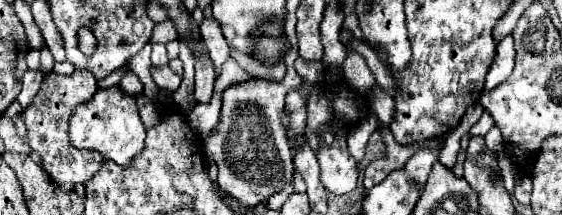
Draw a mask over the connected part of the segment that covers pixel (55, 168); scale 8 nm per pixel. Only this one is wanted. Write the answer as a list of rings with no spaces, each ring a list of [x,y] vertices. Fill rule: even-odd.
[[[74,71],[72,75],[46,75],[34,103],[24,111],[26,121],[26,141],[42,157],[42,167],[50,175],[54,183],[64,189],[74,189],[76,185],[84,185],[102,165],[102,155],[98,151],[80,151],[72,147],[68,139],[68,119],[80,103],[86,103],[96,93],[98,85],[90,71]]]

